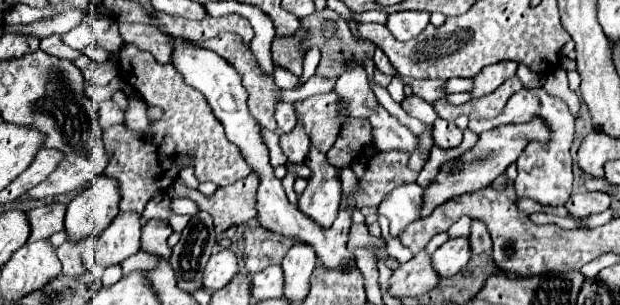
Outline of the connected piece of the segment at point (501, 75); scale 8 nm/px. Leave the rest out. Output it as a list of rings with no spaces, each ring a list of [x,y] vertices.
[[[503,61],[503,63],[495,63],[491,67],[485,67],[477,77],[475,77],[475,89],[471,91],[473,97],[483,97],[493,93],[503,81],[511,79],[511,75],[515,75],[517,63],[515,61]]]

